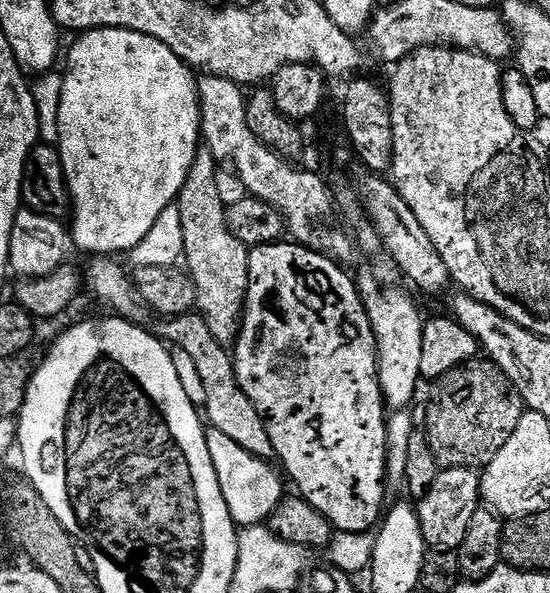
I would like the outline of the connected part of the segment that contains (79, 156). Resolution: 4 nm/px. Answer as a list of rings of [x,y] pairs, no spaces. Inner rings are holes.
[[[101,27],[95,31],[87,31],[79,34],[78,39],[74,43],[74,48],[70,51],[70,72],[65,72],[62,80],[62,99],[60,101],[60,113],[58,114],[58,133],[60,136],[60,150],[63,156],[68,157],[68,175],[71,180],[71,194],[74,196],[74,202],[72,205],[72,234],[74,237],[74,246],[80,252],[87,251],[87,256],[90,257],[114,257],[119,253],[117,251],[126,251],[126,253],[133,252],[135,247],[143,246],[147,242],[146,239],[150,235],[150,230],[158,223],[158,218],[169,209],[173,203],[181,196],[182,190],[186,188],[186,184],[190,182],[192,178],[192,172],[196,167],[196,160],[199,158],[198,155],[198,135],[200,139],[200,120],[204,115],[204,103],[200,98],[200,92],[198,89],[198,79],[196,78],[195,72],[186,64],[185,61],[179,55],[174,53],[168,45],[164,45],[156,37],[148,37],[144,33],[136,33],[135,31],[129,31],[128,29],[120,29],[119,27]]]

